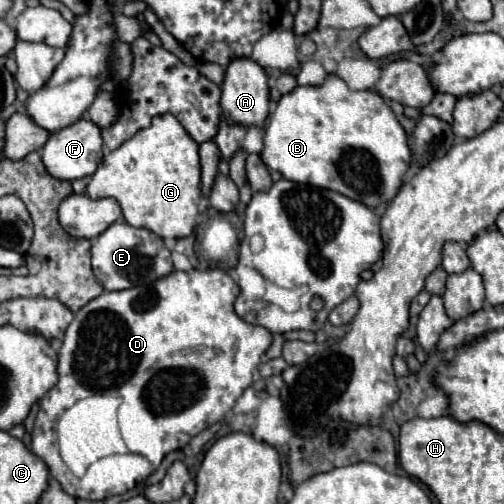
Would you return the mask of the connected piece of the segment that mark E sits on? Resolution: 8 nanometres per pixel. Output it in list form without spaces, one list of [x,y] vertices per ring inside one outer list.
[[[116,221],[102,235],[96,237],[92,245],[92,269],[94,277],[106,291],[130,289],[136,285],[146,285],[160,277],[172,273],[170,251],[164,247],[162,239],[148,229],[136,229],[126,221]]]

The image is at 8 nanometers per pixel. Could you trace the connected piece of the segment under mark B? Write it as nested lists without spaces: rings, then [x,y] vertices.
[[[328,75],[320,87],[296,87],[294,93],[288,93],[278,101],[278,107],[266,125],[264,151],[260,157],[270,169],[294,183],[308,183],[336,191],[370,209],[376,209],[382,203],[388,205],[394,199],[402,187],[402,177],[412,163],[408,135],[384,99],[376,91],[352,91],[336,75]]]

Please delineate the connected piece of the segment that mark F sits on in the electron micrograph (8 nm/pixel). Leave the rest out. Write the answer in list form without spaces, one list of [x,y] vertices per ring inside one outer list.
[[[80,119],[74,125],[68,125],[52,133],[46,145],[42,147],[42,163],[46,165],[46,171],[52,177],[66,179],[66,181],[92,175],[98,169],[100,161],[102,161],[102,135],[100,135],[100,129],[88,119]]]

